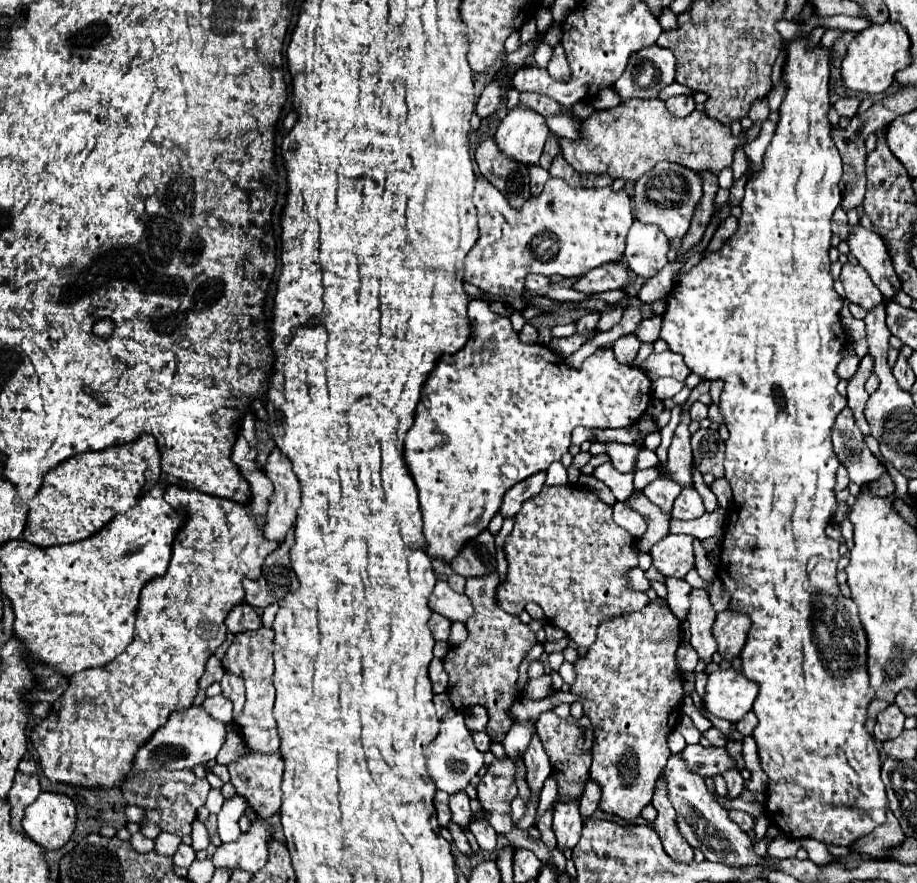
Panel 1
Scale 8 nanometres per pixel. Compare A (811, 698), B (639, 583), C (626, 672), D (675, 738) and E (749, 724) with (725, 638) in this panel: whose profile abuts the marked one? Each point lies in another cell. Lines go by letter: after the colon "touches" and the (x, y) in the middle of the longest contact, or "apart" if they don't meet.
A: touches (750, 625)
B: apart
C: apart
D: apart
E: apart

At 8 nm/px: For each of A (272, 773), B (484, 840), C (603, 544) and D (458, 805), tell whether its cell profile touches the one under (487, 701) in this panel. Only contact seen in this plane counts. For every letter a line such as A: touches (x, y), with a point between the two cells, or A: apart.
A: apart
B: apart
C: touches (500, 606)
D: apart

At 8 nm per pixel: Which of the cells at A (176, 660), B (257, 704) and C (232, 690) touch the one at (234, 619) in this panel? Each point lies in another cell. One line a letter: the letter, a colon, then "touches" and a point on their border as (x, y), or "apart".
A: touches (228, 613)
B: touches (248, 631)
C: apart

